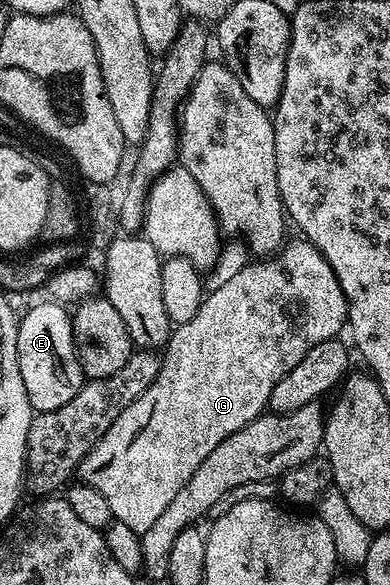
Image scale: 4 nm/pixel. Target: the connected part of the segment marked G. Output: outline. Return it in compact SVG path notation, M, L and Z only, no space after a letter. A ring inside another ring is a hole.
M304 239L296 240L290 240L280 252L268 259L257 259L254 260L254 265L243 266L238 273L231 274L218 289L210 288L206 292L205 300L202 301L195 319L187 319L187 323L176 326L169 334L169 344L163 350L161 371L151 383L151 387L147 387L147 391L143 391L143 395L139 395L139 399L135 399L135 403L131 403L131 407L127 407L123 415L119 415L119 419L111 423L107 435L103 435L103 439L99 439L95 448L79 463L76 476L82 483L95 487L95 491L103 494L103 499L107 499L107 504L111 507L114 521L127 523L127 527L131 527L131 531L135 531L138 535L145 533L147 527L151 527L151 523L155 523L155 519L159 519L159 515L167 511L167 503L171 503L171 499L179 495L179 491L189 482L191 475L195 475L199 463L203 463L203 459L207 459L207 455L211 455L211 451L215 451L215 447L219 447L219 443L223 443L227 435L235 435L239 427L251 423L266 412L271 391L275 391L275 383L279 383L279 379L283 379L283 375L287 375L291 367L296 367L303 359L303 355L307 355L307 351L315 347L315 343L332 341L340 334L337 333L340 329L346 328L349 320L347 299L343 295L331 263L311 242Z

